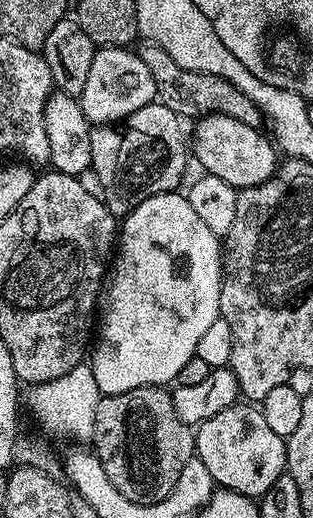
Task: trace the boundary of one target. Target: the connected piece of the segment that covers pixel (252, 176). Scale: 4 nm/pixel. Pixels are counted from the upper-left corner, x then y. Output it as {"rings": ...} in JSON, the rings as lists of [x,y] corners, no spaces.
{"rings":[[[210,113],[207,117],[197,118],[194,125],[194,145],[192,141],[192,157],[203,165],[206,173],[216,175],[216,179],[224,179],[236,190],[256,187],[264,183],[278,170],[280,153],[275,142],[261,128],[240,123],[240,119],[232,119],[228,115]]]}

